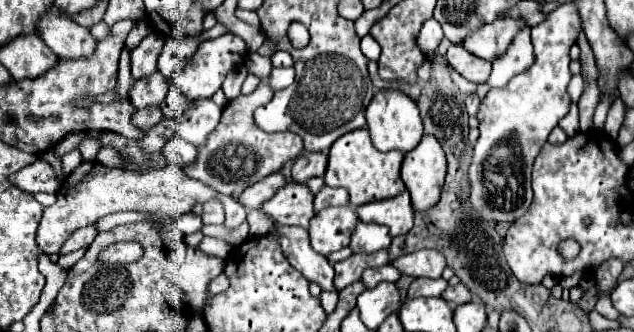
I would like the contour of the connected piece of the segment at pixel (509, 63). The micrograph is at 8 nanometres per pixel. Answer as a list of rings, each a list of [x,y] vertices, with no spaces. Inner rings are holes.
[[[526,26],[526,30],[518,30],[518,38],[514,38],[514,42],[510,44],[510,50],[506,50],[502,58],[494,58],[492,74],[488,78],[490,88],[506,86],[512,76],[530,68],[532,62],[534,62],[534,52],[530,42],[530,28]]]

